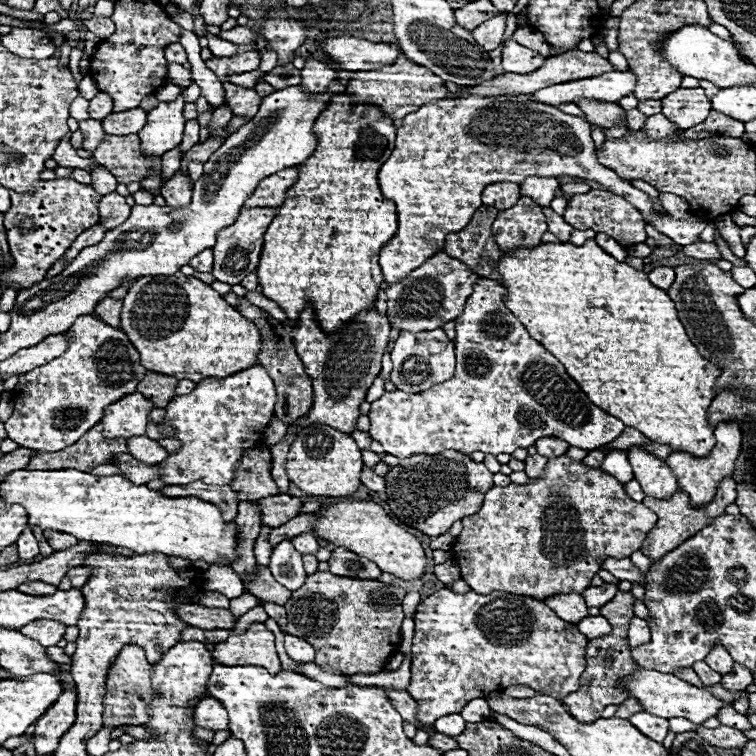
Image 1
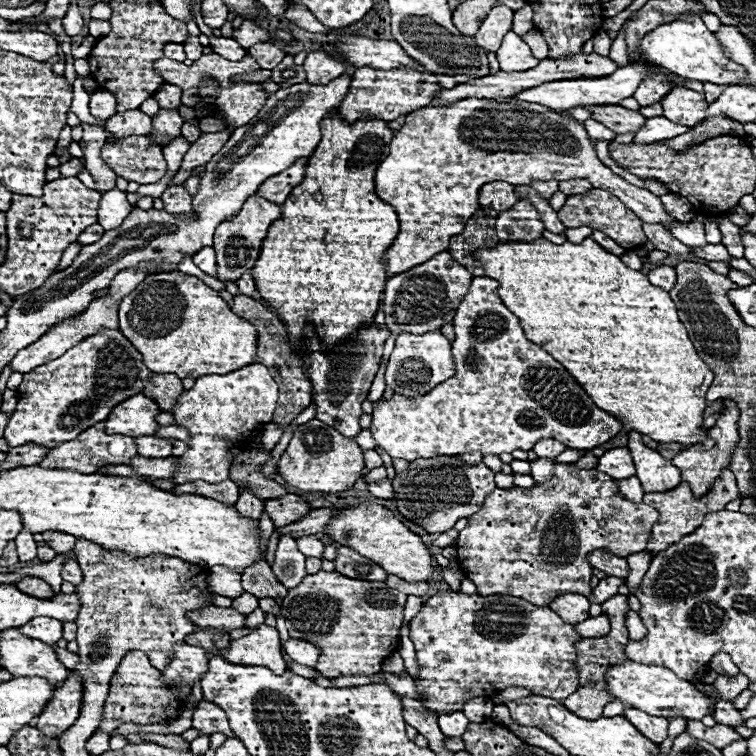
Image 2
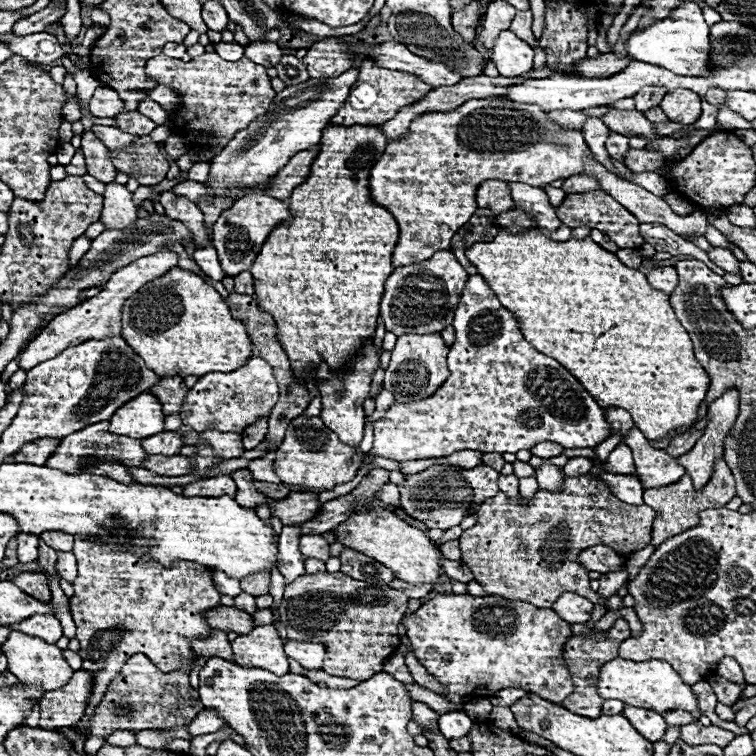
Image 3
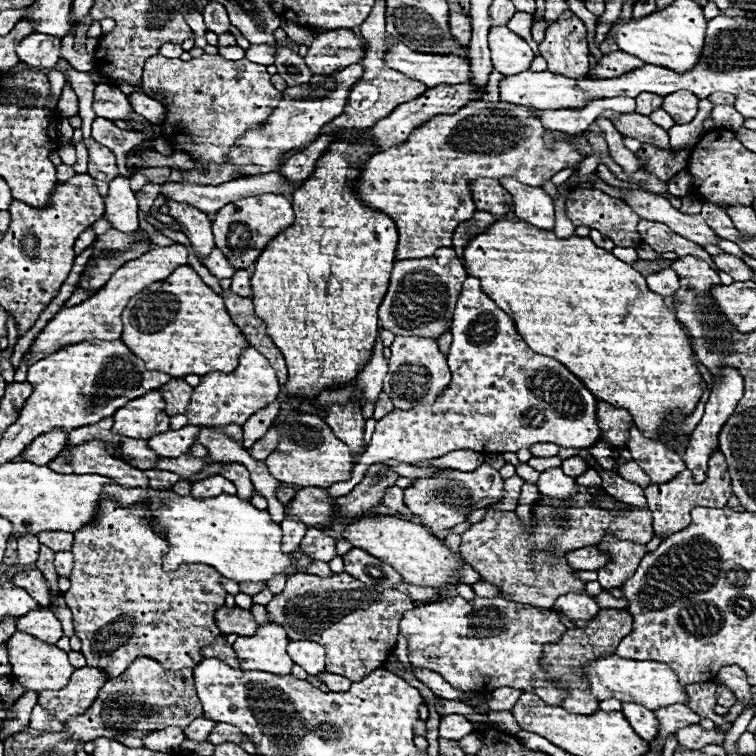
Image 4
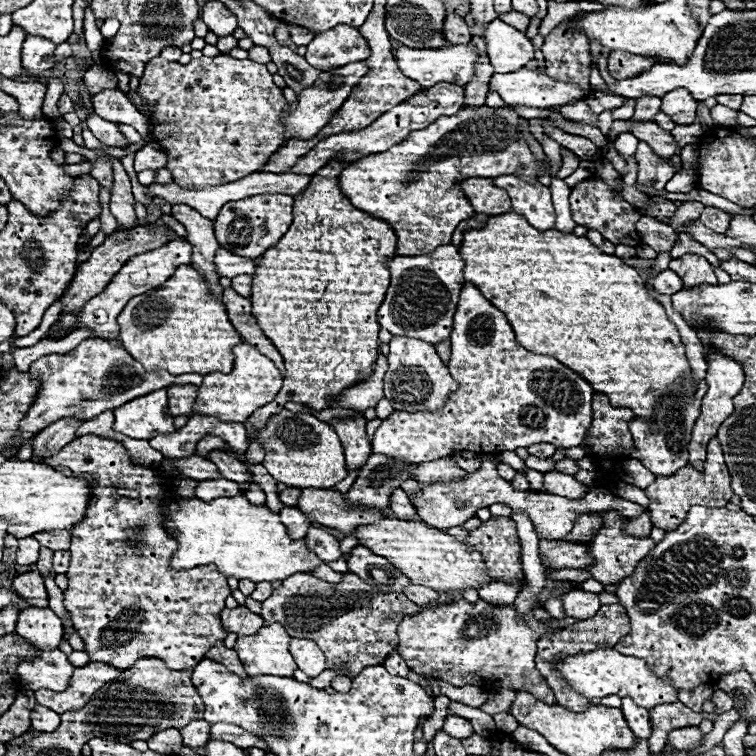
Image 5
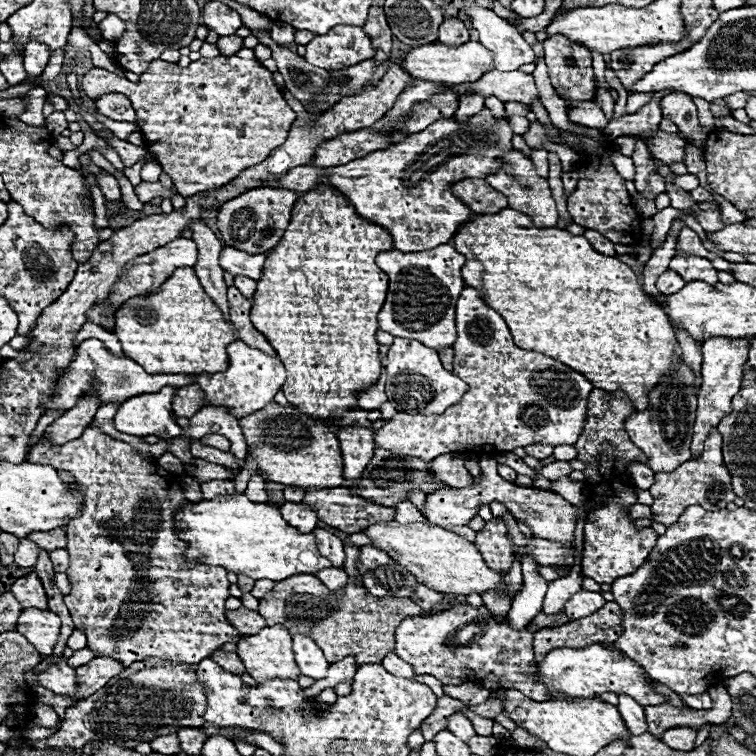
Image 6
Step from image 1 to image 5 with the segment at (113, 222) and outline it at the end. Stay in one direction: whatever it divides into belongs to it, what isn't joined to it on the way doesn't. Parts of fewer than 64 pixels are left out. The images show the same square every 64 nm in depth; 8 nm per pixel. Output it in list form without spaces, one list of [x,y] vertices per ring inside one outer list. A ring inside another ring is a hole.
[[[116,158],[112,162],[114,162],[114,184],[112,184],[112,196],[110,196],[110,212],[118,222],[118,230],[130,230],[132,226],[136,226],[130,178]]]

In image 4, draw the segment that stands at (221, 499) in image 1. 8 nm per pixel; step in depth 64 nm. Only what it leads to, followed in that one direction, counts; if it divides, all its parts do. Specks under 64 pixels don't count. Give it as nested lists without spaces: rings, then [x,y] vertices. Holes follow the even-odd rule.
[[[220,474],[194,482],[190,488],[190,496],[198,496],[198,498],[214,498],[220,494],[230,494],[230,496],[236,494],[236,486]]]

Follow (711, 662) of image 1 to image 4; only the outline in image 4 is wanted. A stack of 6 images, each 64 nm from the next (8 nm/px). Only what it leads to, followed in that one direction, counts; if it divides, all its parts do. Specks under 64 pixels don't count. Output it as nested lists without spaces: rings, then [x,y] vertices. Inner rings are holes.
[[[736,664],[724,666],[718,672],[718,678],[722,684],[732,688],[736,700],[750,700],[750,684],[746,682],[746,674],[742,672],[742,668],[738,668]]]

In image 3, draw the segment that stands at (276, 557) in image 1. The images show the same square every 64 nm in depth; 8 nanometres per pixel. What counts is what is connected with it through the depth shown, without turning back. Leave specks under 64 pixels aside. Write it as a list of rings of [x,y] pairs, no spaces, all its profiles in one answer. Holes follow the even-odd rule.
[[[284,526],[278,540],[278,570],[286,584],[304,574],[304,556],[298,552],[300,532],[296,526]]]

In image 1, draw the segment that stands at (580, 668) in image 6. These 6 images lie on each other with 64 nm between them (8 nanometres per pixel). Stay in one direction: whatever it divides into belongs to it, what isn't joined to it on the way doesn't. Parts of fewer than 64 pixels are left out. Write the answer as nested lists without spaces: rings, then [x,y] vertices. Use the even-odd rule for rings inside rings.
[[[636,668],[636,672],[632,672],[624,680],[624,688],[626,688],[626,692],[630,696],[634,696],[644,706],[646,712],[662,716],[662,718],[686,718],[686,720],[690,720],[694,724],[702,724],[708,718],[718,716],[718,712],[726,706],[726,702],[722,702],[720,698],[716,698],[706,688],[692,686],[692,684],[676,678],[674,674],[646,670],[646,668]]]

